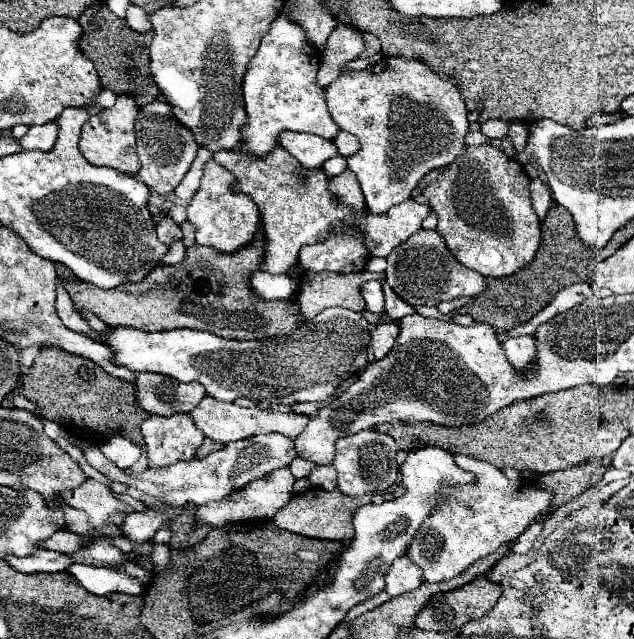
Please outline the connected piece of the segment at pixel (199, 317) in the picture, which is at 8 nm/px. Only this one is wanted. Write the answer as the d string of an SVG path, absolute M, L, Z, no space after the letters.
M262 230L236 252L224 254L212 246L194 244L186 250L186 256L180 264L160 264L154 272L150 272L144 282L140 284L122 284L114 290L100 290L86 282L64 282L64 288L74 300L74 308L94 312L102 322L108 326L132 326L142 332L162 332L162 330L176 330L176 328L194 328L194 330L208 330L222 338L232 340L270 340L280 336L292 336L302 320L298 318L300 306L294 298L288 300L260 300L254 290L250 290L250 276L260 270L264 260L264 236Z

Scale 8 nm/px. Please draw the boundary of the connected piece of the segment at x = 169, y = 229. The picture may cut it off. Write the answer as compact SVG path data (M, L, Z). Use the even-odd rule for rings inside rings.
M164 216L158 222L156 232L158 232L158 236L160 236L160 240L164 244L172 244L172 240L182 240L182 230L180 230L180 226L170 216Z

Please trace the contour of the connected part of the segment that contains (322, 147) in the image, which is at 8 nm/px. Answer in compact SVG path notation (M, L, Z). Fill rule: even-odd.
M284 132L280 136L280 144L304 166L304 168L320 168L322 162L328 158L340 156L336 144L332 140L320 138L316 134L298 134L298 132Z

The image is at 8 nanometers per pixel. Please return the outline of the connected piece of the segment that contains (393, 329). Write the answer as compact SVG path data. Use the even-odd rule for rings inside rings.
M394 322L376 326L376 330L372 332L372 348L374 348L374 356L378 360L382 360L392 350L398 334L400 334L400 326Z

